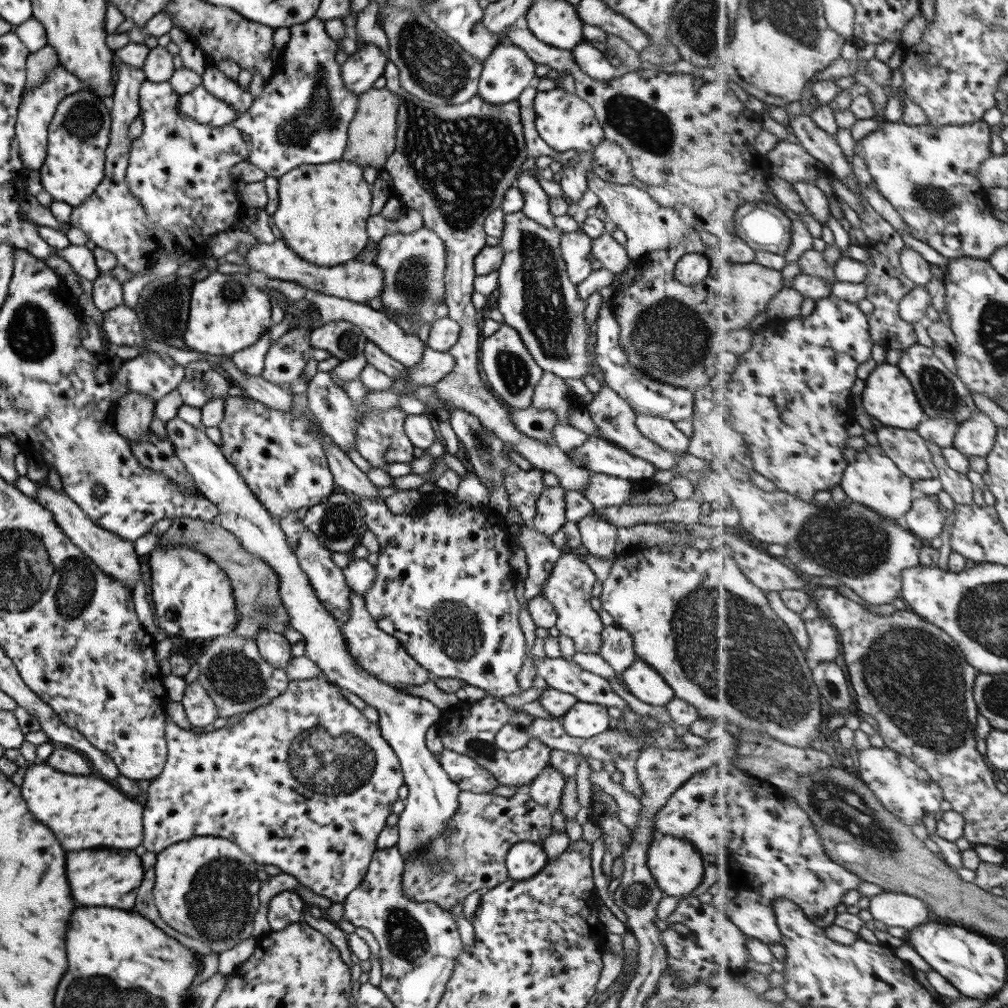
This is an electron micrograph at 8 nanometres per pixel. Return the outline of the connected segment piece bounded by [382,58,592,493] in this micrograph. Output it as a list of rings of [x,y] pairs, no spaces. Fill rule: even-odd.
[[[389,58],[386,61],[383,76],[386,78],[385,88],[394,92],[400,103],[398,103],[396,146],[382,168],[390,175],[394,197],[401,200],[406,210],[420,211],[424,228],[429,228],[438,234],[438,237],[445,243],[447,270],[444,281],[444,285],[446,285],[444,302],[448,306],[447,316],[458,322],[461,329],[456,345],[447,350],[454,358],[454,367],[434,385],[436,394],[448,406],[458,408],[458,410],[466,410],[466,412],[474,414],[476,418],[480,418],[480,422],[484,424],[484,428],[488,432],[496,434],[502,442],[512,444],[514,452],[517,452],[518,456],[522,456],[524,460],[528,460],[533,468],[554,474],[560,487],[564,490],[576,490],[582,493],[586,484],[589,483],[592,473],[570,460],[567,453],[562,451],[558,445],[548,445],[548,443],[542,443],[542,441],[524,435],[514,425],[505,406],[488,387],[488,384],[483,381],[478,371],[480,366],[478,362],[480,328],[478,328],[476,315],[478,310],[472,304],[474,280],[477,278],[474,260],[480,250],[487,246],[485,244],[487,235],[483,228],[485,219],[501,206],[506,192],[511,186],[515,186],[518,170],[528,158],[522,133],[522,122],[520,122],[520,104],[518,100],[504,104],[490,104],[490,102],[484,102],[477,94],[464,104],[452,104],[452,106],[450,104],[446,106],[433,100],[424,102],[401,87],[398,67]]]

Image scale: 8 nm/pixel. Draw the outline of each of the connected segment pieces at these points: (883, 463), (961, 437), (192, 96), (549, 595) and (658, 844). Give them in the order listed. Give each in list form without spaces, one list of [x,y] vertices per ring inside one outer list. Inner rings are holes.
[[[879,444],[868,445],[865,451],[858,451],[857,460],[846,468],[844,482],[841,485],[848,495],[848,499],[856,500],[876,512],[880,512],[884,518],[896,520],[902,526],[909,526],[908,514],[913,509],[917,493],[914,490],[916,482],[898,466],[890,454]]]
[[[978,408],[972,420],[968,420],[958,429],[955,447],[962,450],[974,461],[976,456],[988,456],[996,446],[1000,427],[992,422],[992,418]]]
[[[204,86],[194,88],[192,92],[179,95],[178,108],[182,114],[190,116],[194,122],[206,126],[224,126],[238,118],[236,110],[232,110],[226,102],[218,100]]]
[[[575,551],[564,553],[556,560],[556,566],[540,594],[552,602],[556,609],[557,622],[555,626],[560,631],[560,635],[564,634],[564,636],[572,638],[576,652],[584,652],[584,654],[600,654],[601,632],[605,627],[600,621],[598,612],[590,605],[592,586],[595,580],[595,574],[584,562],[584,558],[581,558]]]
[[[665,834],[650,843],[647,854],[647,864],[658,888],[668,896],[678,899],[692,893],[694,888],[704,888],[709,875],[709,868],[700,857],[700,853],[690,841]]]

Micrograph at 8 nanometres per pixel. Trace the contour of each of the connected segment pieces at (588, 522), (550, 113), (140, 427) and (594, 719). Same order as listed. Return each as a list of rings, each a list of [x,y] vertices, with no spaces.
[[[600,512],[586,514],[577,523],[582,545],[596,558],[610,558],[616,555],[617,527],[602,518]]]
[[[562,88],[538,92],[533,105],[535,127],[540,138],[558,152],[566,150],[576,150],[577,153],[592,152],[594,147],[605,139],[604,129],[596,118],[592,106],[574,93],[568,93]]]
[[[140,392],[124,394],[124,398],[120,398],[113,411],[115,429],[127,441],[144,440],[155,415],[154,409],[154,402],[146,394]]]
[[[579,701],[558,719],[566,734],[577,738],[597,736],[614,725],[606,707]]]

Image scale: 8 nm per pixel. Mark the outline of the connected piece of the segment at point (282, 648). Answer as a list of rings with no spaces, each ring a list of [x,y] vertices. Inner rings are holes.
[[[260,630],[256,634],[255,642],[262,658],[265,658],[270,666],[276,669],[286,669],[293,655],[290,651],[292,645],[283,634]]]

